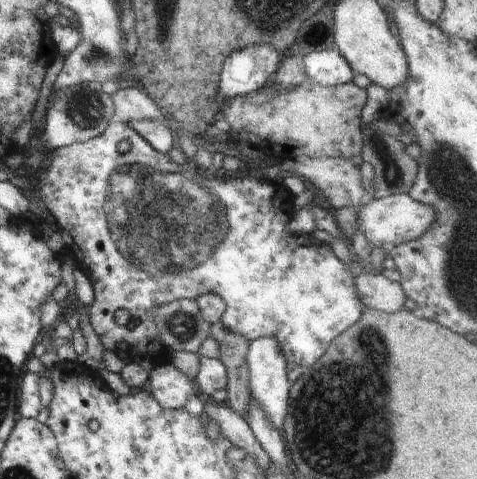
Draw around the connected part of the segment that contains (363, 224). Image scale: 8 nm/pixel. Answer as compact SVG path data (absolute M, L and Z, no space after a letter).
M396 194L385 198L369 197L362 210L356 212L357 227L360 228L369 244L374 248L394 248L402 243L417 240L422 234L430 230L430 226L436 222L434 208L428 204L420 204L412 200L407 194Z

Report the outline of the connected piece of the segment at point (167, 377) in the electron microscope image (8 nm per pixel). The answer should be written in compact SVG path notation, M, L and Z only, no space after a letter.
M169 365L149 366L149 380L152 396L162 408L183 408L188 396L200 393L194 380Z

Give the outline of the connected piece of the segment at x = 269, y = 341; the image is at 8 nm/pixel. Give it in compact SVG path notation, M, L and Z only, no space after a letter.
M260 336L258 340L249 342L246 354L246 364L248 366L249 390L251 398L260 404L264 410L266 418L272 422L272 426L278 430L278 434L283 434L284 420L286 420L286 406L288 406L288 392L290 383L287 372L289 366L284 360L282 350L278 348L278 342L274 336Z

